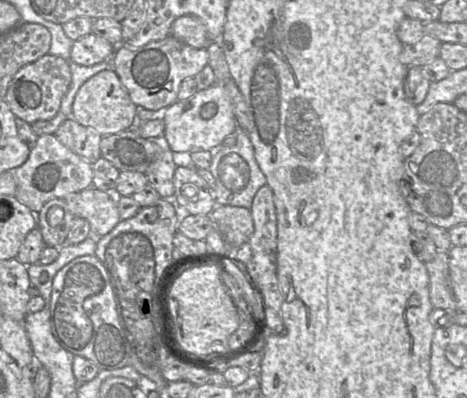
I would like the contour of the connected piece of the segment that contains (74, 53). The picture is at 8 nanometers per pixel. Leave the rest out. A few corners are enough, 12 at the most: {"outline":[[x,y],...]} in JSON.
{"outline":[[88,34],[75,40],[71,60],[93,66],[111,60],[115,46]]}

